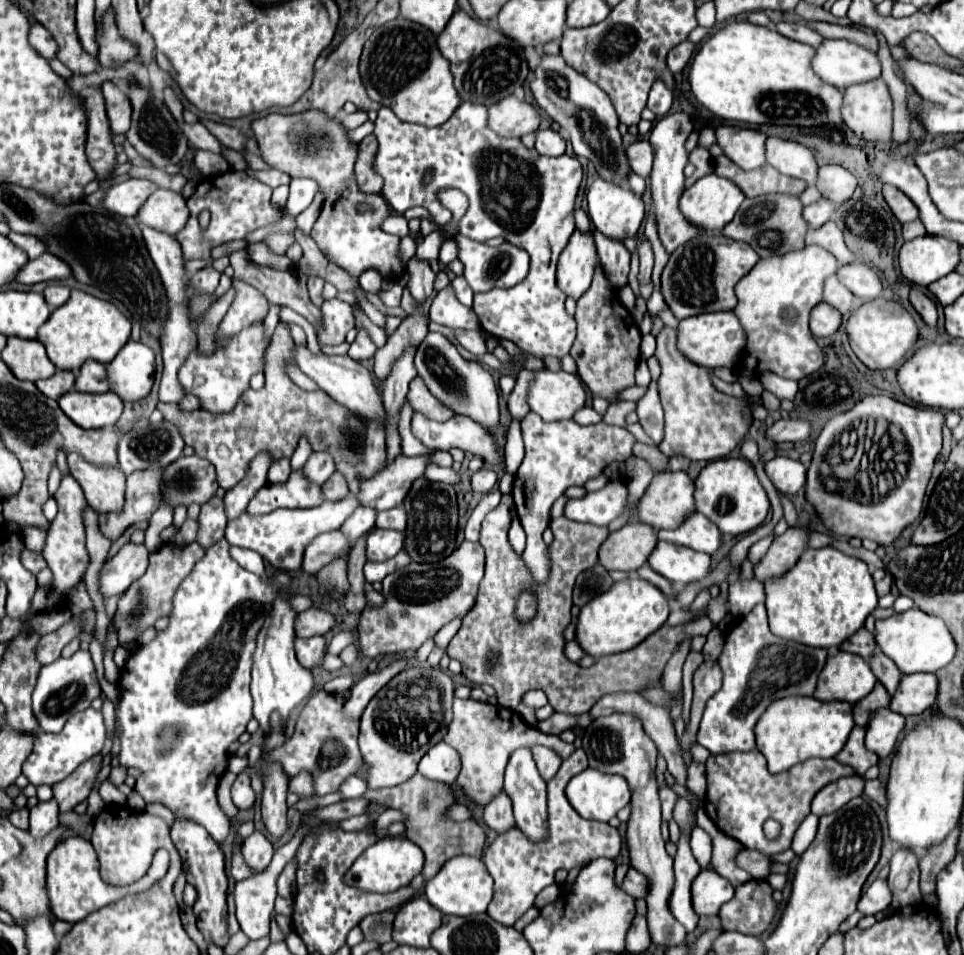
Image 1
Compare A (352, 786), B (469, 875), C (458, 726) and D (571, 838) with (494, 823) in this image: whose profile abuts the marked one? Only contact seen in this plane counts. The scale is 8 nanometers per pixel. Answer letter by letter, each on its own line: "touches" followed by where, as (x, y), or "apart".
A: apart
B: apart
C: touches (492, 798)
D: touches (504, 832)

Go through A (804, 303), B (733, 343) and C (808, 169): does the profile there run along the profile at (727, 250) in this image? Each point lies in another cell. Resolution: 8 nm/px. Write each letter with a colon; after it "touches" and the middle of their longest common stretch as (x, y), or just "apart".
A: touches (739, 280)
B: touches (705, 312)
C: apart

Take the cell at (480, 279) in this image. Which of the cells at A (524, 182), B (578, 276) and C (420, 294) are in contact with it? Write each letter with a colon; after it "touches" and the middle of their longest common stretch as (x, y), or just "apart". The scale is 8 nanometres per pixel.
A: touches (518, 282)
B: apart
C: apart

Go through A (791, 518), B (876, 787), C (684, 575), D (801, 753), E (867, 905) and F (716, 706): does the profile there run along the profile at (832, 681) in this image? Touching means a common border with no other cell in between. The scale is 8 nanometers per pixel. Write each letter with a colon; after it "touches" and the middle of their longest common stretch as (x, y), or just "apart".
A: apart
B: apart
C: apart
D: touches (832, 700)
E: apart
F: touches (819, 673)

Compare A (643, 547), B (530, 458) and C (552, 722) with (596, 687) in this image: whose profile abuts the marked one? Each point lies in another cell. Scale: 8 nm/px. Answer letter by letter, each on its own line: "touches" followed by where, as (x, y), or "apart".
A: touches (599, 546)
B: touches (531, 571)
C: touches (571, 714)

